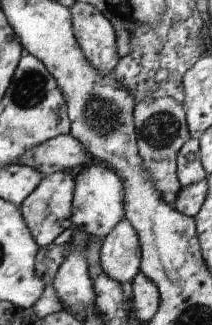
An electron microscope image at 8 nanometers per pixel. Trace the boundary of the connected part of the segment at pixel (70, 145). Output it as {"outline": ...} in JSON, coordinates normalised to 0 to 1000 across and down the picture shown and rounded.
{"outline":[[[335,412],[321,418],[255,422],[189,449],[170,449],[94,480],[90,498],[170,523],[198,526],[208,542],[274,526],[354,529],[377,511],[415,498],[406,455],[377,431]]]}

